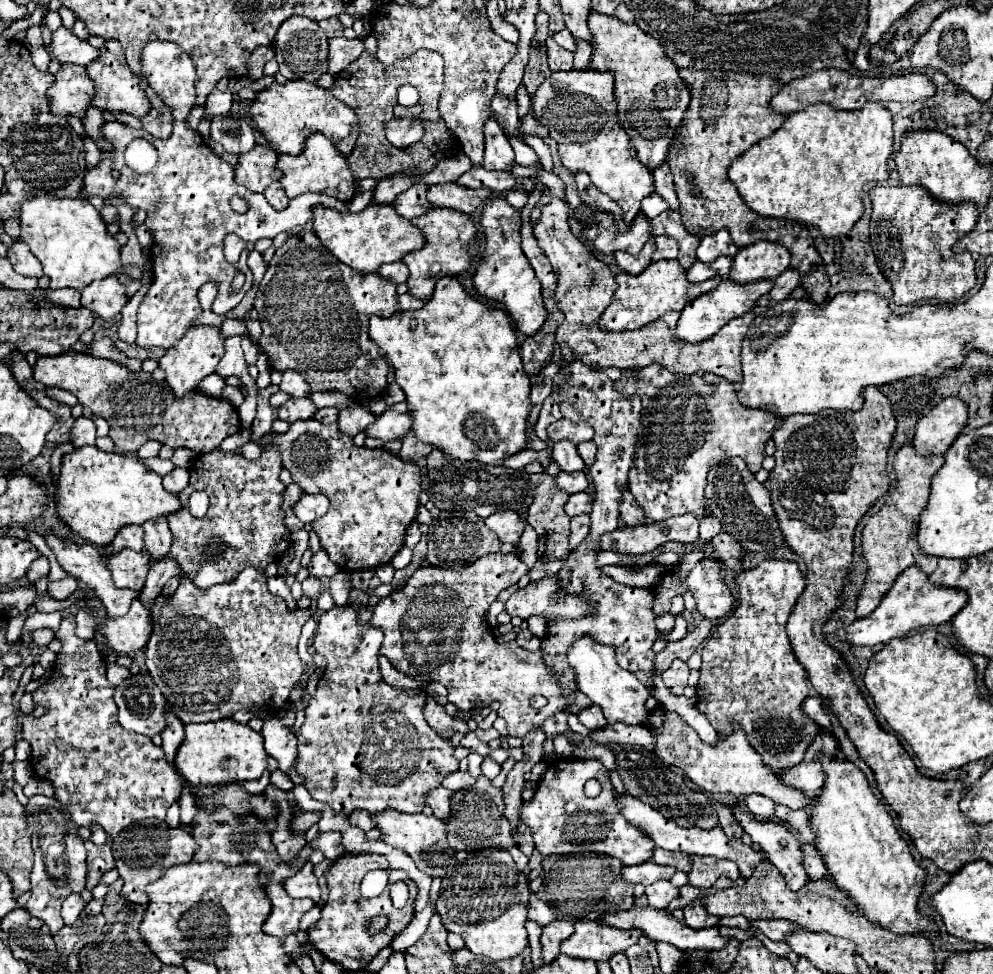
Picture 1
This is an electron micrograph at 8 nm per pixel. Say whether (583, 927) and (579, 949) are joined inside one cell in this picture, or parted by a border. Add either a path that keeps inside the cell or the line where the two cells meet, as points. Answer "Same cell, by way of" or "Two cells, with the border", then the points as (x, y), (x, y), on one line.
Same cell, by way of (576, 941)

